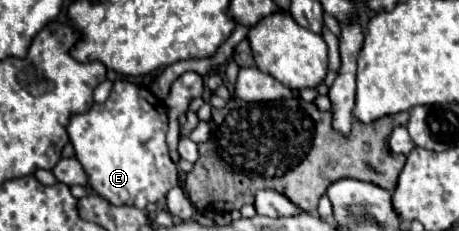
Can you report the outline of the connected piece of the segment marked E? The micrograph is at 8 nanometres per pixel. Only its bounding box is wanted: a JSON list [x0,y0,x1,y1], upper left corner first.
[66,80,178,210]

